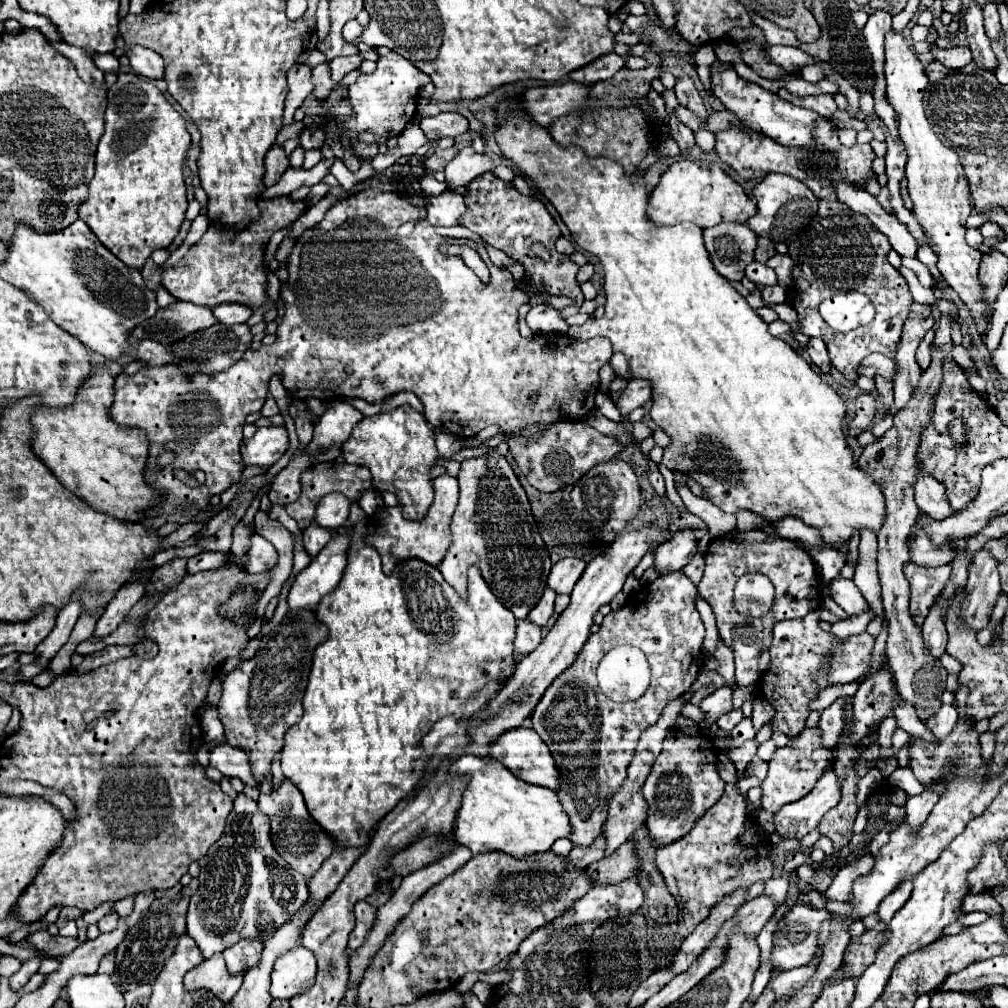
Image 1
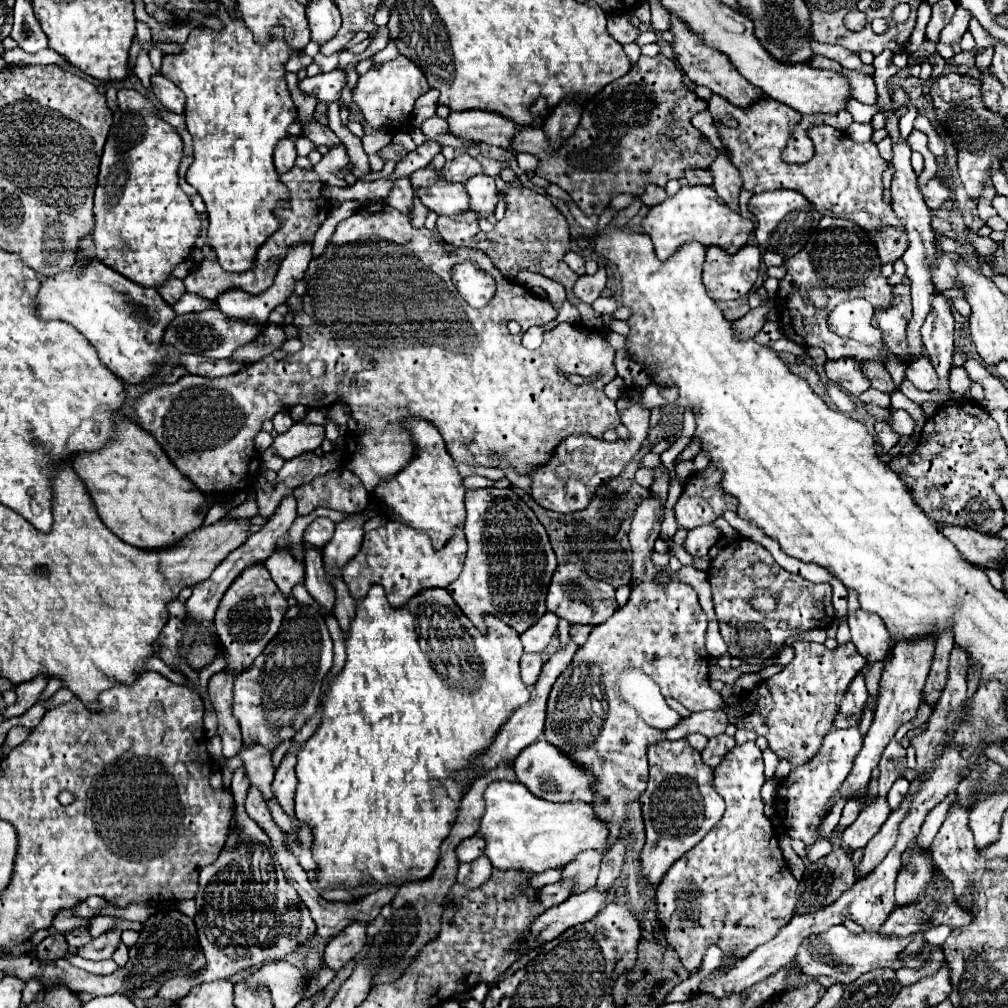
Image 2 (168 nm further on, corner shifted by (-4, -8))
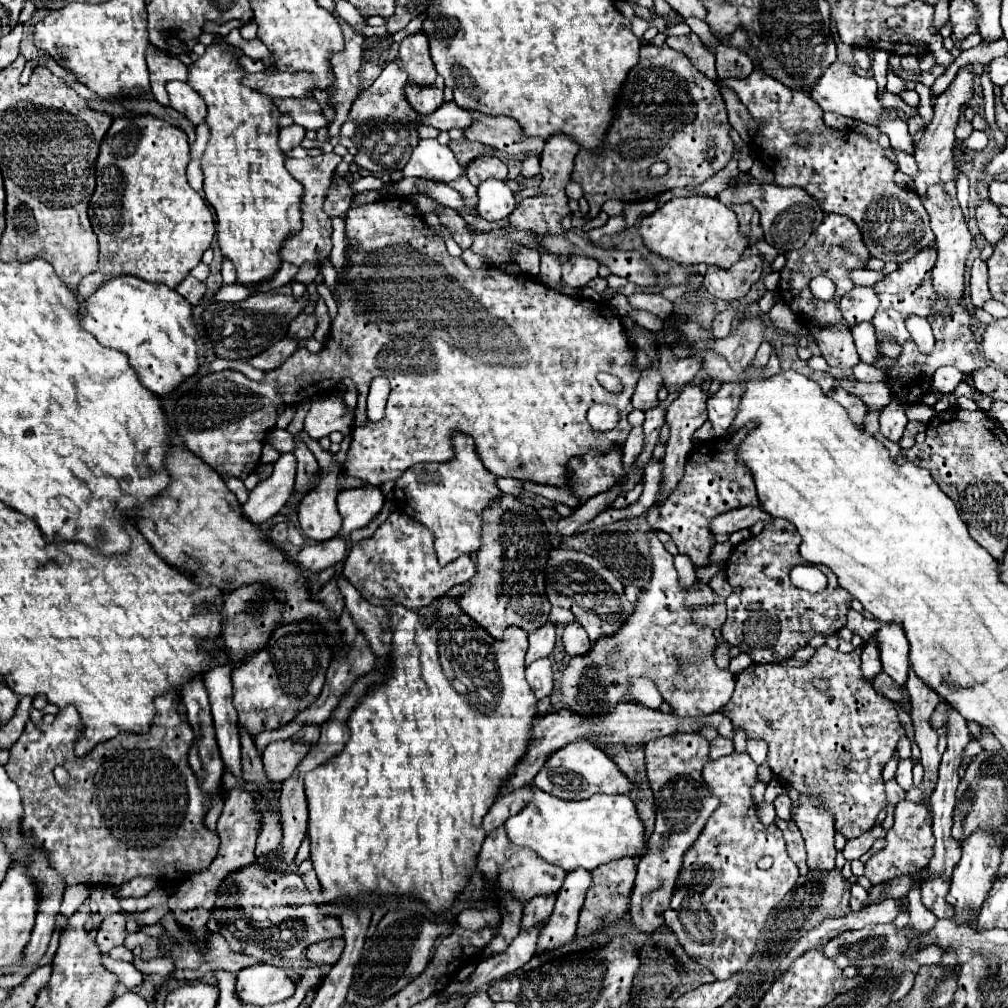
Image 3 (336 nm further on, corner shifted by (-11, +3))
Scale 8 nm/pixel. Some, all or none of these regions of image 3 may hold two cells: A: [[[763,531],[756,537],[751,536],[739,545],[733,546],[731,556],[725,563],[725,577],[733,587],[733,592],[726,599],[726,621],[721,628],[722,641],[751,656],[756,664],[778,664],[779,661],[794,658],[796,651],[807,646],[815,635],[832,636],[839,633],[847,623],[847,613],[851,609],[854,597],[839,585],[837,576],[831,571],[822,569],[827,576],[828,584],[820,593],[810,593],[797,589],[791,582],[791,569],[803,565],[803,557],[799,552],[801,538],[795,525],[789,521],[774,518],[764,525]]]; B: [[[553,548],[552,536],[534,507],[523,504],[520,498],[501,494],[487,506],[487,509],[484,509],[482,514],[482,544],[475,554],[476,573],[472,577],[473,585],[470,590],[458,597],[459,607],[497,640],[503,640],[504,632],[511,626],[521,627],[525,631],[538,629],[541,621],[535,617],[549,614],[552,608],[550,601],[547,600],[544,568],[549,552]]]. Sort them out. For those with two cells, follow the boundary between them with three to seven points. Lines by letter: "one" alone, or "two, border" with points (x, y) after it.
A: one
B: one

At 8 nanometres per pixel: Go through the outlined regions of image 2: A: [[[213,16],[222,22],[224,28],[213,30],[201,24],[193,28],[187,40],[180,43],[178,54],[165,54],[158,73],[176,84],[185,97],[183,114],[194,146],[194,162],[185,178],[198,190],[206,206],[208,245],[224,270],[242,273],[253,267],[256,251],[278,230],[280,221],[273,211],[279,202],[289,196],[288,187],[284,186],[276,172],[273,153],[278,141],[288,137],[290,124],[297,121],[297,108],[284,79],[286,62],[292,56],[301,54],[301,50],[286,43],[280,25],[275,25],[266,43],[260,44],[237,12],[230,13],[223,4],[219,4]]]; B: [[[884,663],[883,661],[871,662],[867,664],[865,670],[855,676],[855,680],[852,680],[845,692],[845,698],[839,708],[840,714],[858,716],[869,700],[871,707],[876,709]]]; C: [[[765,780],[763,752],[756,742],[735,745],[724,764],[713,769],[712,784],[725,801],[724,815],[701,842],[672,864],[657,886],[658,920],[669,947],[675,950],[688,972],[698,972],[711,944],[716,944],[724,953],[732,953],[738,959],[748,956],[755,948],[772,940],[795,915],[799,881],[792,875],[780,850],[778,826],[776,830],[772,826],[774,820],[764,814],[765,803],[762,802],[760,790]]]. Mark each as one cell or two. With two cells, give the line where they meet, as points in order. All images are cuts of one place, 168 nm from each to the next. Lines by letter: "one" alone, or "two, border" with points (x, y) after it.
A: one
B: two, border (861, 672), (865, 686), (870, 699)
C: one

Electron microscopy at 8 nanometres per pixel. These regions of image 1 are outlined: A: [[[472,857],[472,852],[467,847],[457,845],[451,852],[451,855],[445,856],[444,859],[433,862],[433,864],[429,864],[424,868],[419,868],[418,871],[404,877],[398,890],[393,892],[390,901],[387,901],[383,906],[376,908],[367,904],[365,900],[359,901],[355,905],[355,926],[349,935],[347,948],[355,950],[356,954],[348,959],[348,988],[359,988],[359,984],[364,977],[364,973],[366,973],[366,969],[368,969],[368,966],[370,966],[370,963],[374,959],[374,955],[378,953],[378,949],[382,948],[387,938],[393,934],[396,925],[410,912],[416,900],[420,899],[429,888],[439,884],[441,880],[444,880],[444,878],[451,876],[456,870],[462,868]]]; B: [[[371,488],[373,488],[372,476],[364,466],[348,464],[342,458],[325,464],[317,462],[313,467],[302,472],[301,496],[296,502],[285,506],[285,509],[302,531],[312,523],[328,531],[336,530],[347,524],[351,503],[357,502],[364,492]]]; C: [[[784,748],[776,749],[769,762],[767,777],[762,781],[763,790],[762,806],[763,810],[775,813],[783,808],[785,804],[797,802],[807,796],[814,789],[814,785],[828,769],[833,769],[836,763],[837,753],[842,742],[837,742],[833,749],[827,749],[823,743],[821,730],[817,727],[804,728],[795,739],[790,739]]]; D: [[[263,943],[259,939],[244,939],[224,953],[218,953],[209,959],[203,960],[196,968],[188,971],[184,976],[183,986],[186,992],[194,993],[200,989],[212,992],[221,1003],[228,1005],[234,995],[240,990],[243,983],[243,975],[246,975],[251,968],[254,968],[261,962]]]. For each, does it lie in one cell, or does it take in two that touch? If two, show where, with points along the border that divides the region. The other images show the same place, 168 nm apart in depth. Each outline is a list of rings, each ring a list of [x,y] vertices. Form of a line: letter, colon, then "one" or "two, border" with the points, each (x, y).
A: two, border (377, 908), (374, 921), (366, 932), (363, 942), (355, 950)
B: two, border (351, 502), (343, 494), (336, 491), (324, 495), (314, 508), (313, 522)
C: one
D: two, border (222, 953), (221, 956), (226, 969), (230, 973), (240, 973), (242, 975)

